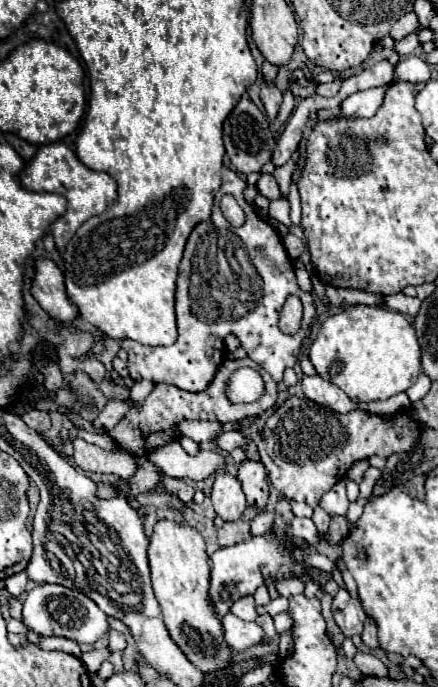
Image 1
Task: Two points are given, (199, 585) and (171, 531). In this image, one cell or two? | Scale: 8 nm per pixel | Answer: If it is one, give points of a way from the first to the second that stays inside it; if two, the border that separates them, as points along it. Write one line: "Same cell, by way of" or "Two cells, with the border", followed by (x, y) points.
Same cell, by way of (200, 585), (201, 577), (183, 569)

